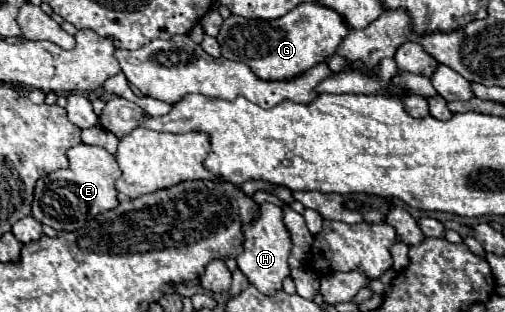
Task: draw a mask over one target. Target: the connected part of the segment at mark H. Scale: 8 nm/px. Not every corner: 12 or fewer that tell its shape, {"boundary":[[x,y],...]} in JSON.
{"boundary":[[261,203],[237,267],[265,295],[289,275],[283,211]]}

